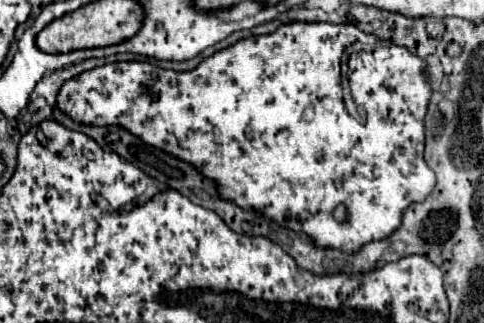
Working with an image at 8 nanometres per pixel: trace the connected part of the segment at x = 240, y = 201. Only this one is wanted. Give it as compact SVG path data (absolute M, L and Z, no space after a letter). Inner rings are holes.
M289 22L289 24L279 26L273 34L241 38L233 46L219 50L213 56L201 60L201 64L189 72L163 70L163 68L157 68L149 62L115 62L115 64L105 64L105 66L93 68L89 72L83 72L83 74L67 80L61 86L59 96L57 96L57 106L61 112L65 112L75 122L89 124L89 126L113 126L113 124L121 126L121 128L133 132L133 136L145 140L145 144L153 144L155 148L161 148L163 152L169 152L171 156L177 156L179 160L193 164L205 178L215 180L217 190L221 192L223 200L229 200L229 202L237 204L239 208L257 210L265 218L277 222L279 226L307 234L309 240L313 240L313 244L317 244L319 248L337 248L341 252L355 252L357 248L361 248L361 244L367 244L371 240L383 240L385 236L391 236L401 226L405 208L409 208L409 204L415 204L415 202L425 202L425 198L435 188L435 172L427 166L427 162L423 158L425 114L427 114L427 106L429 106L429 100L433 94L431 82L427 78L427 64L419 56L411 54L407 48L405 50L403 48L395 50L395 48L397 46L393 46L393 44L391 46L377 44L377 36L361 32L355 24ZM355 44L359 44L359 46L357 46L357 50L353 50L353 56L351 56L351 60L355 60L355 66L353 66L353 72L349 76L349 84L351 84L353 100L361 100L361 116L365 118L365 124L359 124L355 118L351 118L347 114L343 88L341 88L341 58L343 58L343 52ZM339 204L343 204L347 208L347 218L341 222L335 220L335 216L333 216L333 212Z

